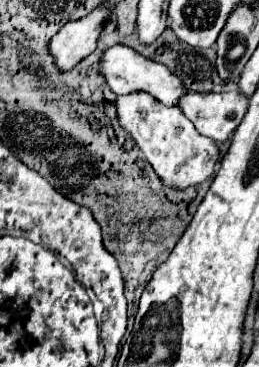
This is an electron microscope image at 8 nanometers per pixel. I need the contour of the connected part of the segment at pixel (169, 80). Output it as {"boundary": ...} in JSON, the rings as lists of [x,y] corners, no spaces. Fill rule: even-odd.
{"boundary":[[[114,45],[110,47],[100,61],[100,69],[102,75],[106,77],[108,87],[116,93],[116,95],[126,95],[126,93],[136,93],[136,91],[144,91],[152,97],[156,97],[156,101],[168,105],[168,107],[176,107],[180,103],[180,99],[186,95],[186,87],[184,83],[170,73],[170,69],[166,65],[160,65],[156,61],[150,61],[146,57],[142,57],[140,53],[136,53],[130,47],[124,45]]]}

